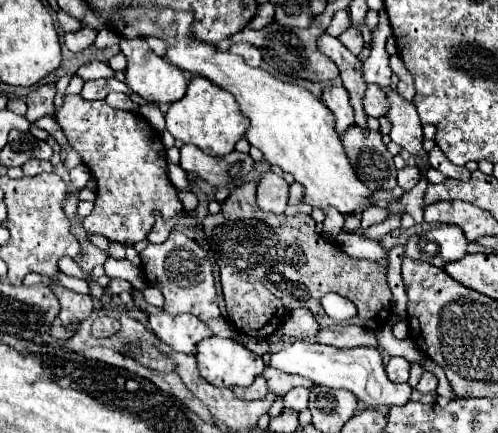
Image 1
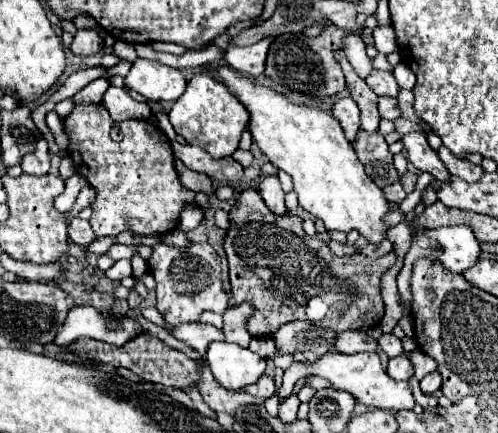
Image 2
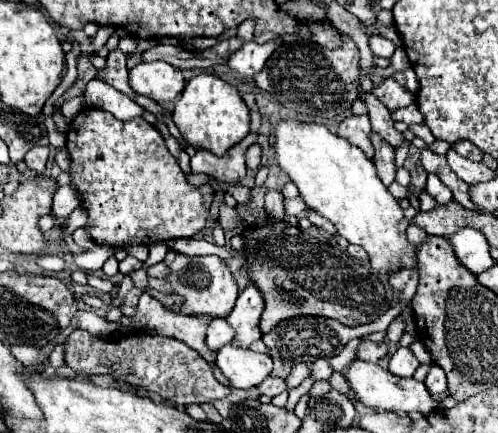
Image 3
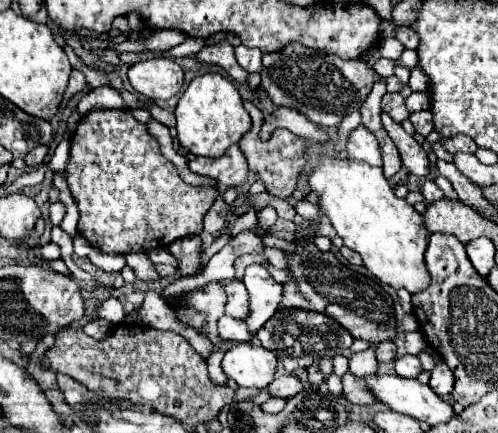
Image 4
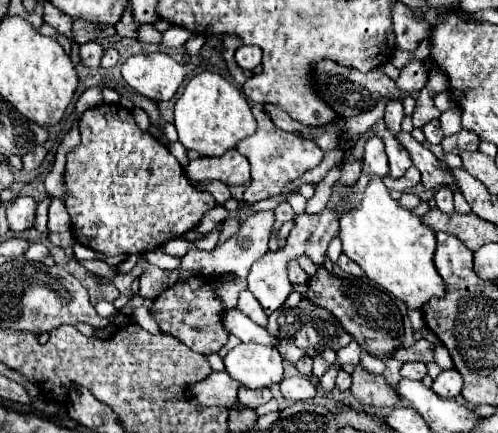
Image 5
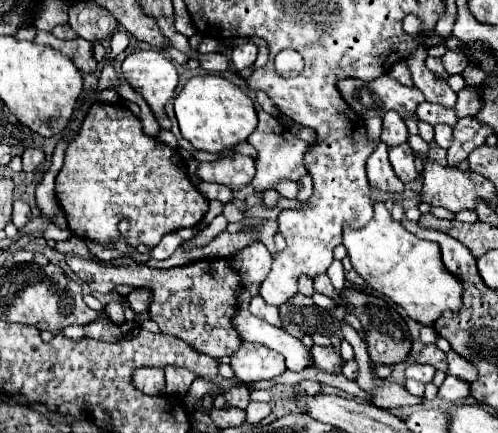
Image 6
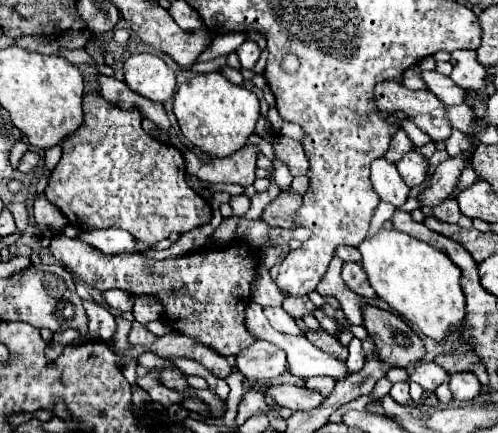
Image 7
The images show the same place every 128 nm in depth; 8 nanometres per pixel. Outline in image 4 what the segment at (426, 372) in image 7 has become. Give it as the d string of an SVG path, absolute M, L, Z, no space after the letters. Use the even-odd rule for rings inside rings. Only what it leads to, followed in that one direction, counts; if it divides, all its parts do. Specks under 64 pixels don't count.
M410 354L398 358L394 366L396 366L396 374L402 378L416 378L422 372L422 364L418 356L410 356Z

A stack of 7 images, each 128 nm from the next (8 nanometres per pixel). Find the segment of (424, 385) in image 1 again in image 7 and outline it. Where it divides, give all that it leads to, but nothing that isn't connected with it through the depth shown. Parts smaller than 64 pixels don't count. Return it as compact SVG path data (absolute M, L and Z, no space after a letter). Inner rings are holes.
M456 372L450 378L450 390L454 394L454 400L472 400L480 396L482 384L472 372Z

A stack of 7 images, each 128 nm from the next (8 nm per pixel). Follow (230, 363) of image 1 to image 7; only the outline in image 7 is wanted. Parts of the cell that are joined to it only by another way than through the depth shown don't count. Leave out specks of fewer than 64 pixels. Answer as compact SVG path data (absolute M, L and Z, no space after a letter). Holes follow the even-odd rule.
M256 340L236 356L236 368L250 380L272 380L286 370L286 352L266 340Z

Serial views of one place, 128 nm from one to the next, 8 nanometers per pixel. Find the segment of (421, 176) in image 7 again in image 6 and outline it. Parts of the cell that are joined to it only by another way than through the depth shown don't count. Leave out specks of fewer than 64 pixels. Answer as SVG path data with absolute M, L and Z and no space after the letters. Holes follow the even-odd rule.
M400 144L396 148L390 148L388 154L390 154L390 164L392 164L396 176L404 184L408 184L408 182L412 182L412 180L418 178L418 172L414 168L414 154L412 154L412 150L410 150L408 144Z

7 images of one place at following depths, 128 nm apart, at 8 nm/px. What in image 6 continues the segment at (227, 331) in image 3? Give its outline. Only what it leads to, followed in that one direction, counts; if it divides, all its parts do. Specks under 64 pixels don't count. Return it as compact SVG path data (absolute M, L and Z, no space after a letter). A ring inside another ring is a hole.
M238 310L234 316L234 324L244 342L258 342L280 352L292 372L302 372L304 368L314 366L310 348L306 348L296 336L288 334L286 330L276 328L266 320L254 316L250 310Z

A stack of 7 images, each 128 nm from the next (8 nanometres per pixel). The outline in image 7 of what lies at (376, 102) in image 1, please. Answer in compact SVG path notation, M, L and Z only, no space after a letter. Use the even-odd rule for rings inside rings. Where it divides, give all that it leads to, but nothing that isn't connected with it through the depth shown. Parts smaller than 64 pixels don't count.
M452 130L452 136L446 140L446 152L448 152L448 156L460 156L462 152L470 152L468 156L472 156L474 148L476 146L472 144L472 140L466 134L462 134L460 130Z

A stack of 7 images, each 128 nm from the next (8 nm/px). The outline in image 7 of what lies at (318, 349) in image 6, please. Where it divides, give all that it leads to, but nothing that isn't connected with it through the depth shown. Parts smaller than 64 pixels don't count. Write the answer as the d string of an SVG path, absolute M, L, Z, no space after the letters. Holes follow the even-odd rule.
M318 328L318 330L306 330L306 338L308 338L314 346L318 346L320 350L332 352L338 360L346 360L346 358L348 358L348 348L342 346L336 336L330 336L330 334L328 334L326 330L322 330L322 328Z

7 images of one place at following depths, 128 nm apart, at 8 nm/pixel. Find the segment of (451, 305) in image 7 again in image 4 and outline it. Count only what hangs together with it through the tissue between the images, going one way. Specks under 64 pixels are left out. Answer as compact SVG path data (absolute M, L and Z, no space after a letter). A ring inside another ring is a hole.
M344 156L320 158L320 166L310 174L310 188L312 192L320 194L320 206L324 208L332 226L336 228L336 234L344 240L344 246L348 246L350 250L362 256L362 262L372 276L392 286L394 290L404 288L410 294L418 294L428 288L430 272L424 262L424 252L428 248L430 232L424 226L424 216L418 214L414 206L410 206L404 198L398 198L394 194L392 186L382 174L382 168L374 168L364 162L348 160Z

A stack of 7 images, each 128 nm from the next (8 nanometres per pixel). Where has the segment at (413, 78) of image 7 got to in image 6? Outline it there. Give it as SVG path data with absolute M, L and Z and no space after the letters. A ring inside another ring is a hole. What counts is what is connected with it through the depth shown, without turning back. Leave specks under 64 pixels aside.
M398 62L396 66L392 66L392 70L390 70L388 74L390 74L392 78L396 78L400 84L414 86L414 82L412 82L412 74L410 74L410 70L408 70L406 62Z

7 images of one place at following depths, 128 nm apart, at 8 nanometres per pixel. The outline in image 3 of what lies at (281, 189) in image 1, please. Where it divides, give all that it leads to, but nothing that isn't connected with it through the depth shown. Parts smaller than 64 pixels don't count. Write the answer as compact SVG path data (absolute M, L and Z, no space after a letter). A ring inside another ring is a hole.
M270 190L266 194L266 214L274 220L282 220L284 218L284 204L282 204L282 194L278 190Z

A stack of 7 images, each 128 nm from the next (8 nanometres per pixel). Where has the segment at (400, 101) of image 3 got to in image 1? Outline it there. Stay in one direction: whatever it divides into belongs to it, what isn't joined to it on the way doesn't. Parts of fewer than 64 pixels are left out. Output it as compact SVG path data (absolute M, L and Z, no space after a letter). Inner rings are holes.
M385 10L379 12L379 23L372 32L372 54L364 62L364 78L368 84L376 84L382 88L390 86L392 70L388 66L386 54L386 41L393 34L388 15Z

